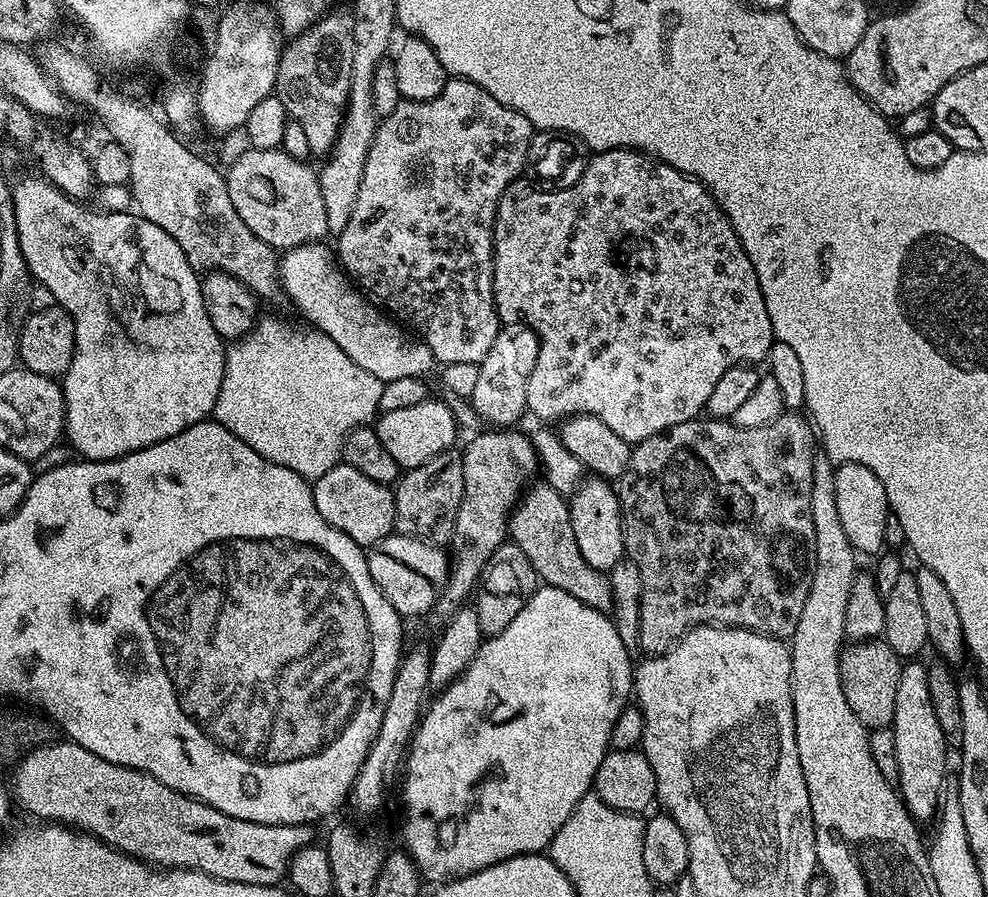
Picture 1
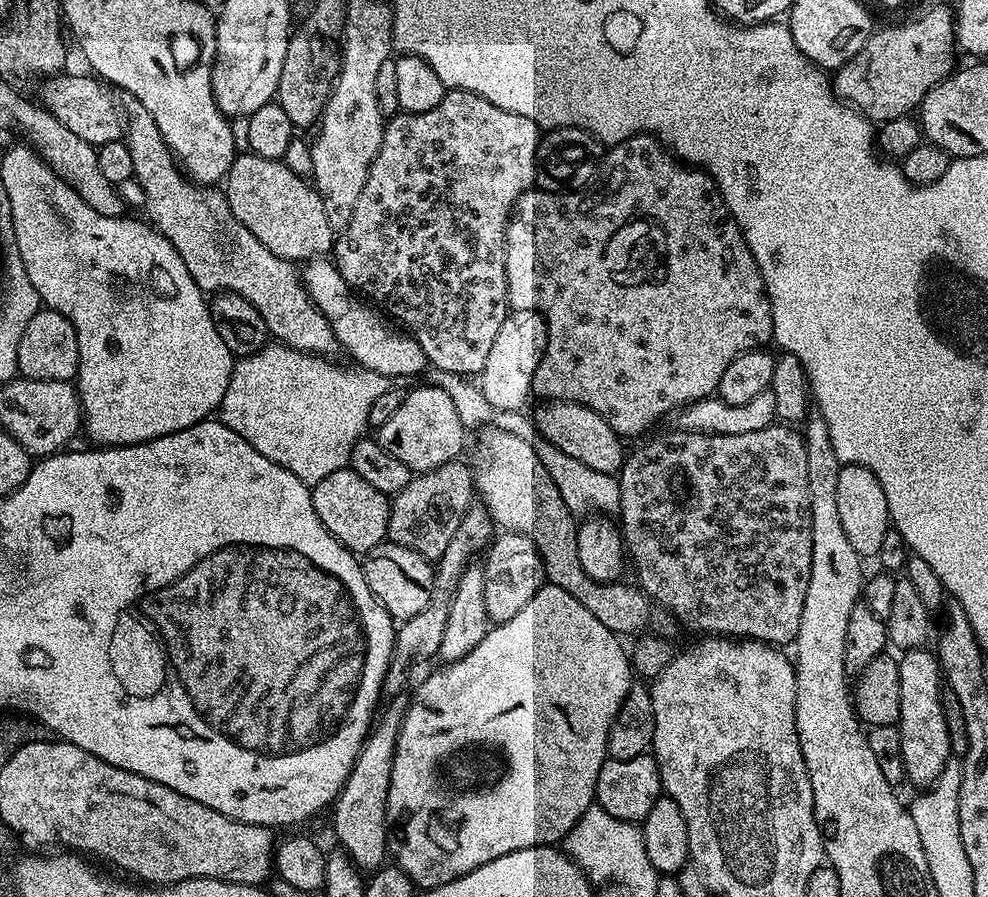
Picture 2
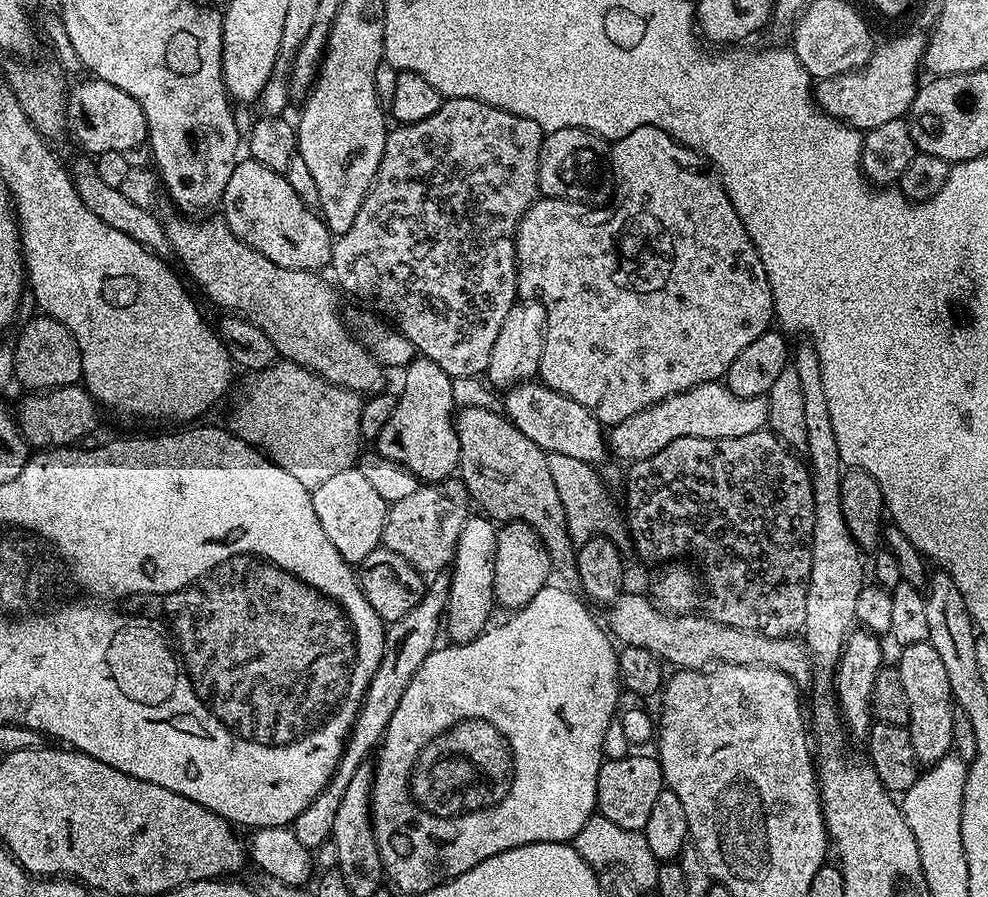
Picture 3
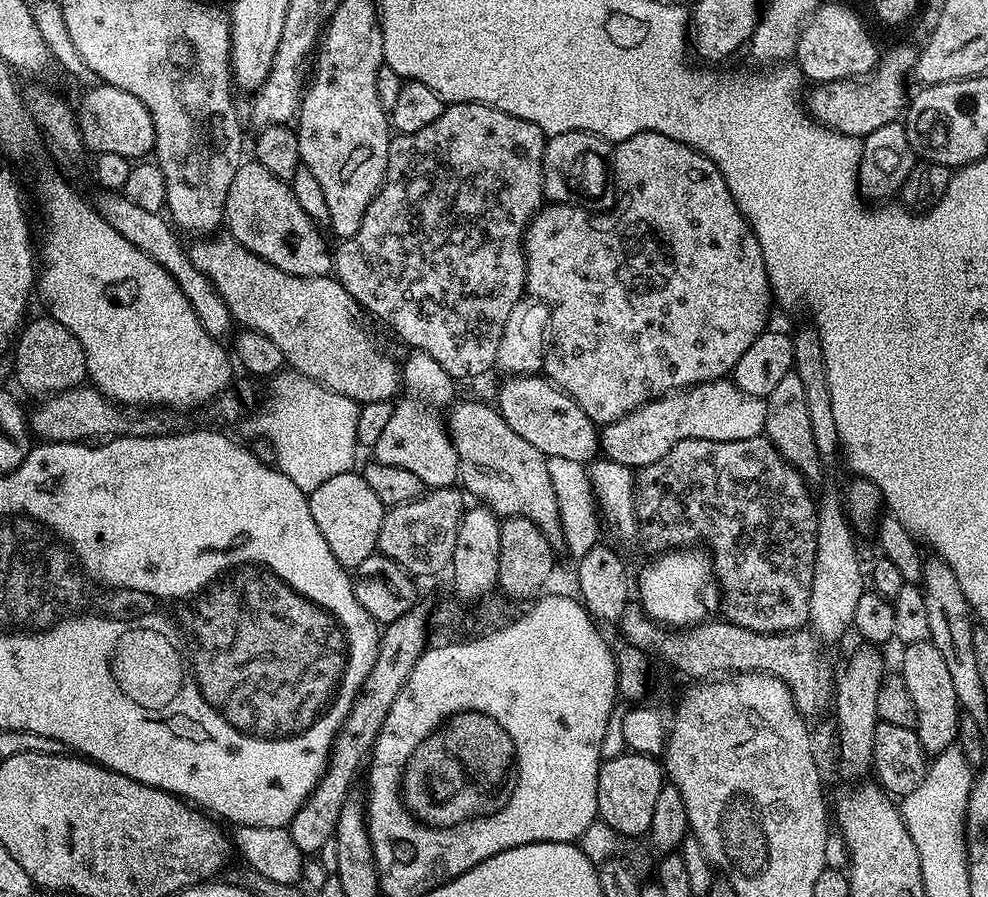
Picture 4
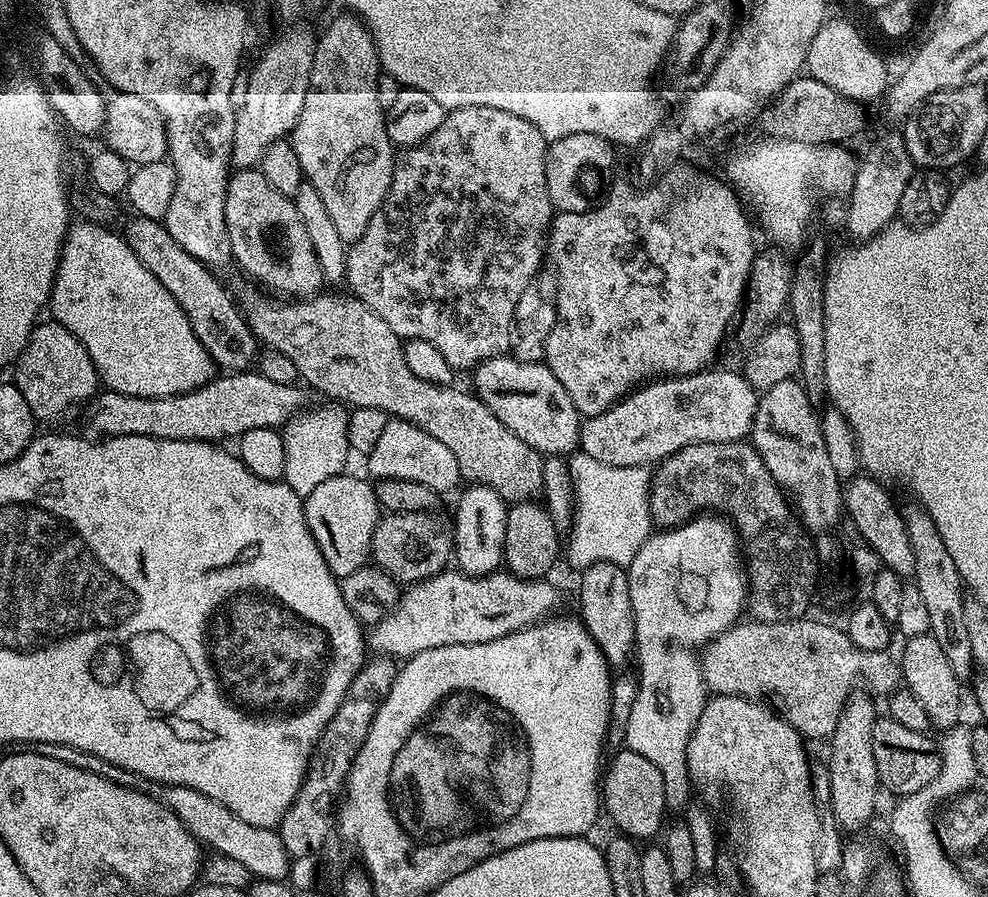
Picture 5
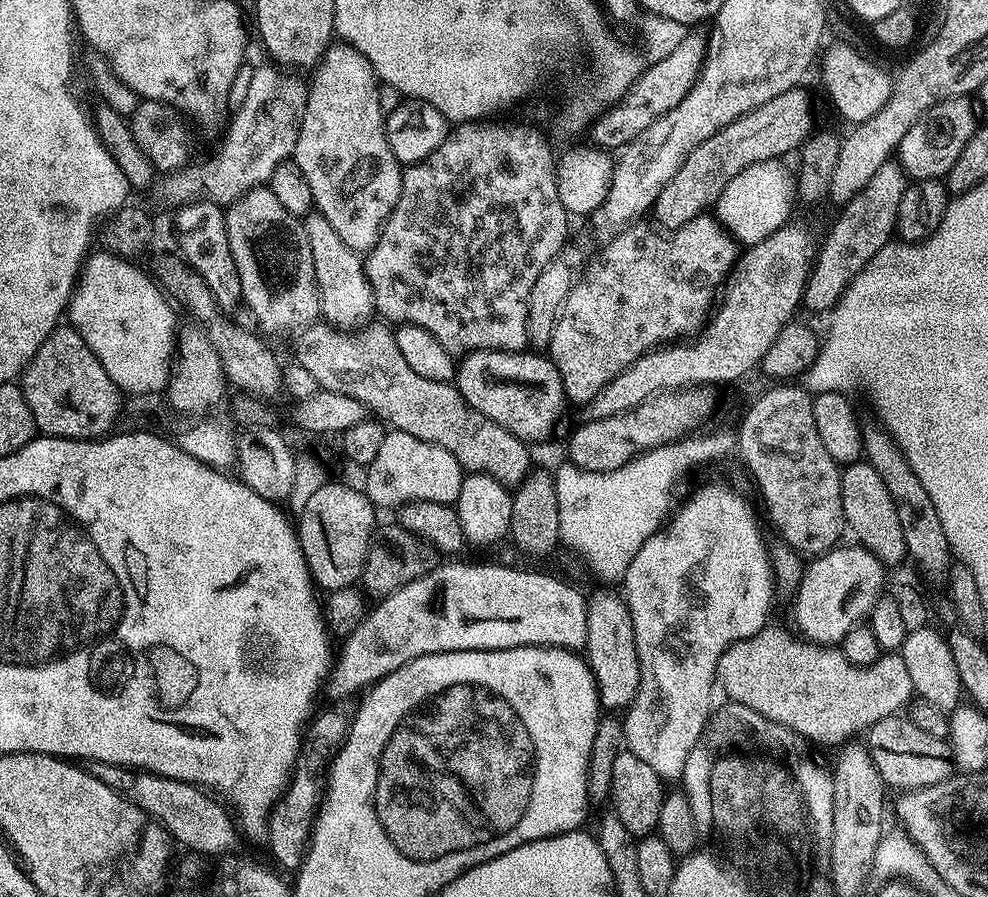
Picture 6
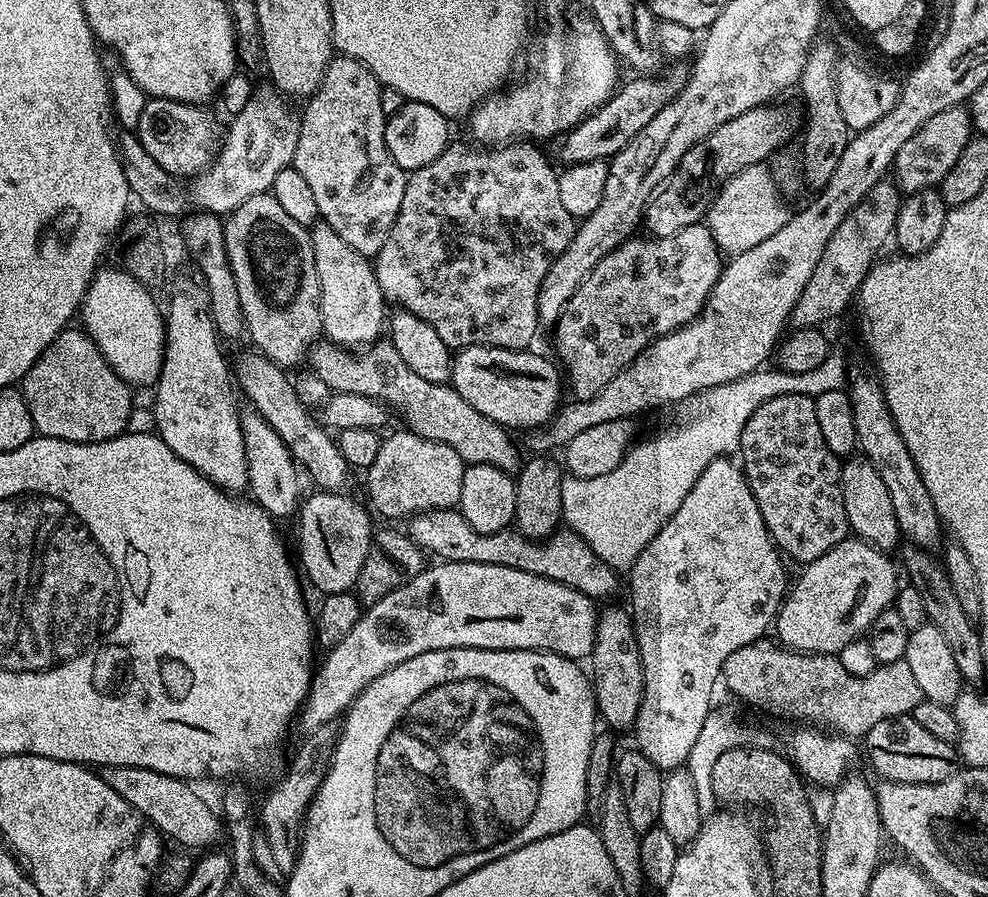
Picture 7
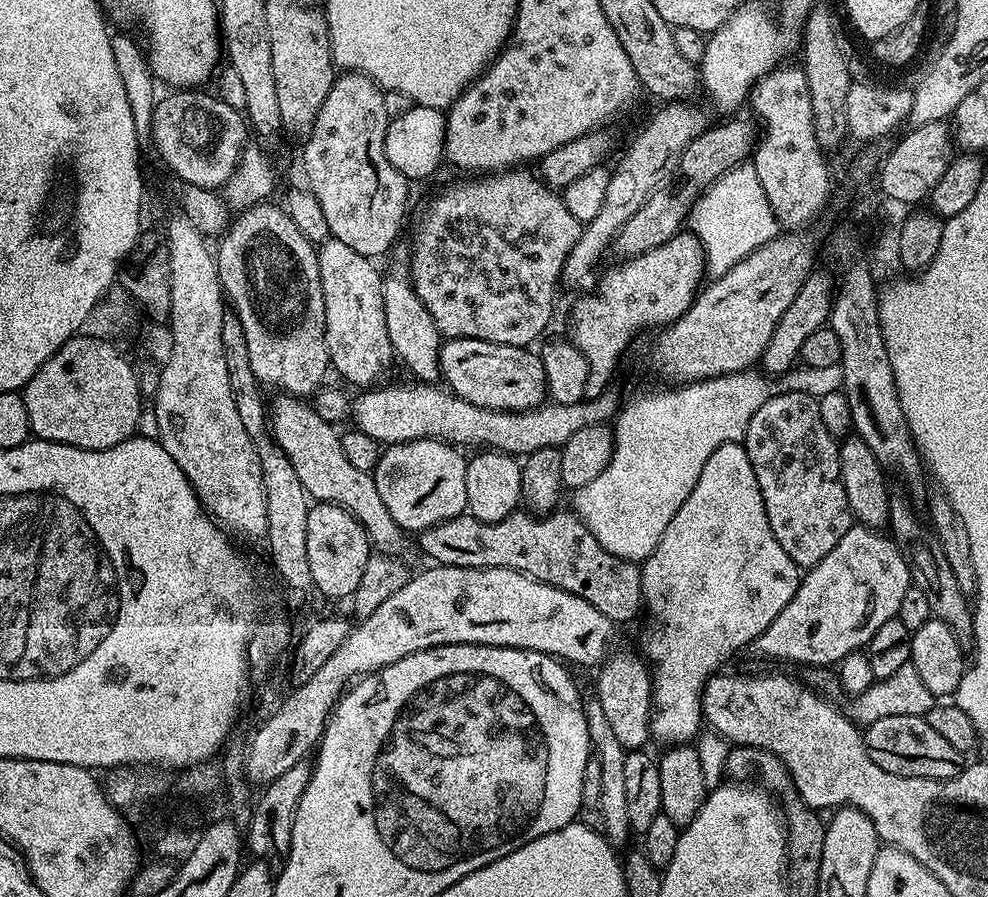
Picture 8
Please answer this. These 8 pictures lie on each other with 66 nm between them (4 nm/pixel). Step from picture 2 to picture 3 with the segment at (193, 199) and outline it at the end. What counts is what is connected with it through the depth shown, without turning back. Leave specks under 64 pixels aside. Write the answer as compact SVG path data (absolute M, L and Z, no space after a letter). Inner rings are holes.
M177 217L174 220L166 220L164 224L168 245L173 253L177 252L180 255L180 260L189 274L200 283L201 288L214 303L221 304L224 310L239 314L254 326L261 328L266 338L274 342L277 353L283 359L301 364L303 368L318 373L323 380L361 394L375 394L385 387L385 369L360 343L346 320L340 317L340 304L336 301L337 289L320 277L323 275L315 271L294 270L278 266L278 262L270 262L270 258L258 254L258 250L254 250L245 240L232 233L230 226L221 217Z

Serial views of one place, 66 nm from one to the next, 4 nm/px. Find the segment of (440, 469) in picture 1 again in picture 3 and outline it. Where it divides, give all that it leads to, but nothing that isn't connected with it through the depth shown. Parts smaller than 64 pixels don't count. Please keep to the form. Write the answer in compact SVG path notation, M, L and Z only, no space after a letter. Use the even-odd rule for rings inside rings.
M459 478L421 483L414 494L390 505L382 530L383 547L406 558L421 574L440 574L451 565L458 534L470 515L468 487Z

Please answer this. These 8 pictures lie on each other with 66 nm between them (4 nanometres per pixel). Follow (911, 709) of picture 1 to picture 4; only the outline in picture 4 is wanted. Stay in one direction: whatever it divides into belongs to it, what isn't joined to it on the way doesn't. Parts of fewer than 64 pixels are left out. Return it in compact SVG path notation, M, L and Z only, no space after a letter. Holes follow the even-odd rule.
M929 639L903 645L902 651L904 651L904 657L900 660L898 672L906 682L906 690L910 690L912 706L916 710L916 726L914 729L916 737L922 742L925 752L929 754L935 754L953 747L956 744L956 735L960 729L962 709L958 698L954 694L954 685L950 679L946 661L942 659L942 654L938 651L938 646L934 646Z

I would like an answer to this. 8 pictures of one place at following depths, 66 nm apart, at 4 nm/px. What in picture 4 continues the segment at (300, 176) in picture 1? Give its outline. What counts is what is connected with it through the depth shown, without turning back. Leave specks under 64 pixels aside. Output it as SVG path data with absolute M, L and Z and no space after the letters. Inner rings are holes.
M241 163L234 182L230 182L230 194L226 194L224 224L232 231L229 232L231 239L286 274L327 276L333 271L334 256L324 245L324 236L320 233L323 231L298 206L291 183L274 178L266 166Z

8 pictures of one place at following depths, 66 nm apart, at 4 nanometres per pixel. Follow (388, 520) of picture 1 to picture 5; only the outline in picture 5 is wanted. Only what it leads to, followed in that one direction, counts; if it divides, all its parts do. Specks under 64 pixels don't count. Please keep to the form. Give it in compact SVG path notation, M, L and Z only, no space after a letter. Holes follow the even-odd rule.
M348 475L326 478L322 486L317 486L309 496L303 497L304 521L318 550L322 550L326 566L337 578L354 574L354 570L369 563L374 530L382 515L381 506L376 501L375 487L367 479L359 480Z

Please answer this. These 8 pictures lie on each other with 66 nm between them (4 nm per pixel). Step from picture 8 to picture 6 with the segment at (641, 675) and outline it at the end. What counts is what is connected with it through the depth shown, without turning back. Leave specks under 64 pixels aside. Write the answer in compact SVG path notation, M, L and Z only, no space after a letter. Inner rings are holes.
M600 586L593 596L587 597L586 659L596 680L596 689L600 695L600 706L604 710L618 710L631 704L636 692L640 689L640 667L638 650L634 642L634 622L623 595L619 591L611 592L611 587Z

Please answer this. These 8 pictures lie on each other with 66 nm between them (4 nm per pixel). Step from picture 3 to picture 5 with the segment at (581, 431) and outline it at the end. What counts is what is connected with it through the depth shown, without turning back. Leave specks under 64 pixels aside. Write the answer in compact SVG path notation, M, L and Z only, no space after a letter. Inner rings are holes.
M501 354L476 365L471 376L473 384L471 387L474 389L475 395L479 396L481 402L496 415L498 422L502 422L502 426L506 426L506 430L518 434L518 438L522 438L522 442L526 442L526 446L530 446L535 452L539 452L545 457L564 458L579 449L582 423L580 411L574 406L570 394L566 394L566 386L562 386L562 382L558 382L558 378L554 378L554 374L547 364L522 362L511 354Z

